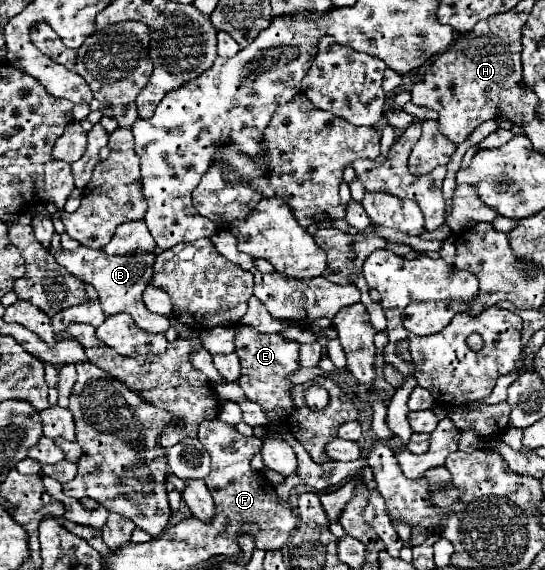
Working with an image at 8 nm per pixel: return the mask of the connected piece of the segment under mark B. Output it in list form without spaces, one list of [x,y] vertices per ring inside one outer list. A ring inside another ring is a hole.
[[[78,247],[74,251],[54,251],[50,249],[50,255],[54,255],[56,263],[60,263],[70,275],[78,277],[84,283],[90,283],[98,295],[100,295],[100,303],[102,303],[102,311],[106,315],[114,315],[114,313],[130,313],[132,319],[136,321],[136,325],[142,331],[150,331],[150,333],[164,333],[170,327],[170,319],[154,315],[146,309],[144,301],[142,301],[142,291],[144,287],[150,285],[150,279],[154,275],[154,259],[156,259],[156,251],[136,251],[130,255],[106,255],[102,249],[90,249],[90,247]]]

